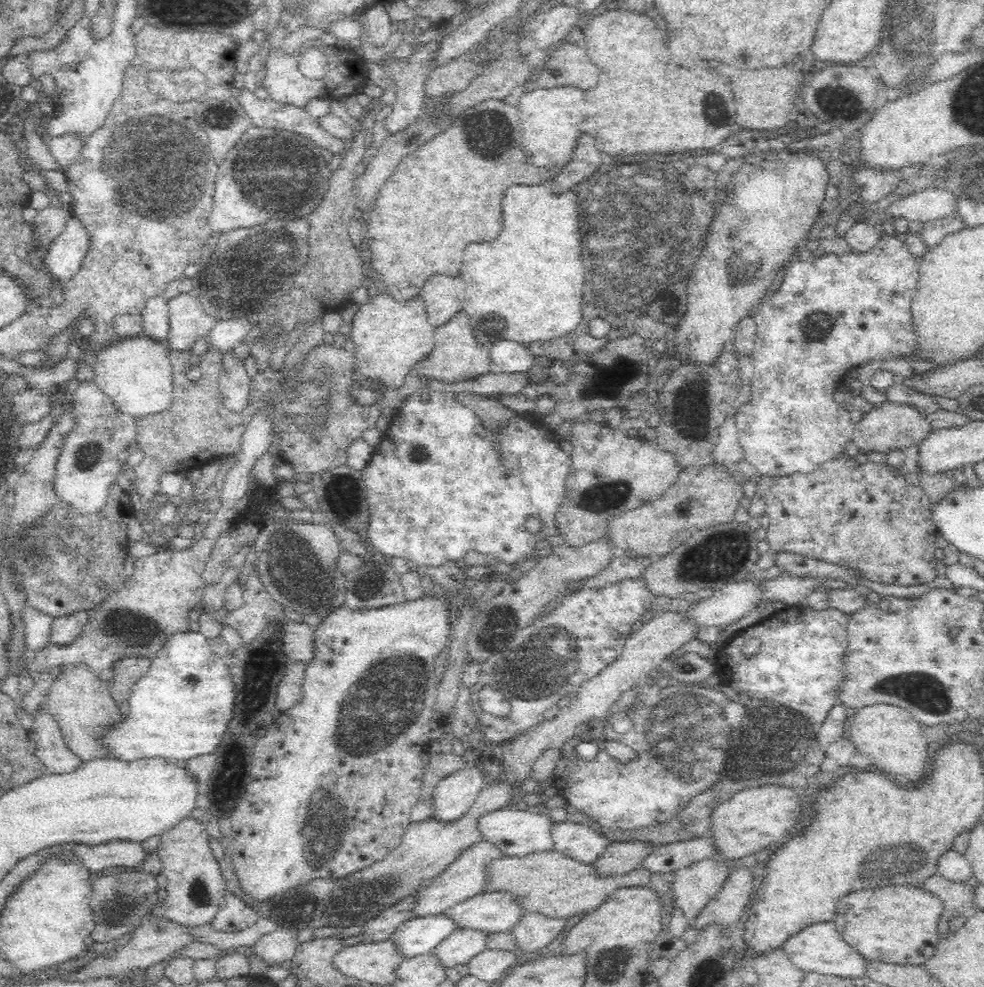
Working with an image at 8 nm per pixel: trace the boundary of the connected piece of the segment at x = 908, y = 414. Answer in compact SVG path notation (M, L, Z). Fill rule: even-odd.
M884 400L873 408L866 409L860 421L854 425L853 442L863 452L871 450L888 453L890 450L920 444L934 430L926 412L912 406L911 402Z

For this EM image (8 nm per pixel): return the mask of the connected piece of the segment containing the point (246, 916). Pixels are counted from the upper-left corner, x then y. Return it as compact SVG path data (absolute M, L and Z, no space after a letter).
M228 892L210 924L216 930L235 931L249 928L260 919L262 916L254 908Z

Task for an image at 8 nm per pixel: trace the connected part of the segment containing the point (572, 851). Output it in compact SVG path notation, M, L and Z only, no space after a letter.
M564 822L548 824L550 849L559 855L581 863L590 863L604 848L608 839L588 825Z

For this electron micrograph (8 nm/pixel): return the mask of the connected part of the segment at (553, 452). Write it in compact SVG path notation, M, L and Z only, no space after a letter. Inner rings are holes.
M430 390L406 391L401 406L394 411L388 423L388 428L382 432L382 438L376 444L370 459L359 471L365 486L364 493L366 493L366 502L368 503L369 526L368 530L366 530L364 545L375 557L388 558L391 556L400 556L407 559L413 565L434 566L434 564L442 564L450 560L461 562L466 550L479 550L480 552L491 552L495 554L499 558L498 561L516 565L520 560L534 554L535 548L533 545L535 540L545 539L548 535L556 534L554 525L552 525L552 518L553 513L563 498L564 487L562 487L562 483L564 483L564 478L567 476L570 460L559 448L553 432L533 428L526 421L518 421L518 426L512 426L506 432L494 436L480 425L480 421L477 419L474 411L462 403L456 393L442 391L436 394ZM499 448L502 448L506 466L512 470L508 478L502 478L500 476L500 470L498 470L497 451ZM530 518L538 518L542 522L538 532L532 533L526 530L524 523Z

